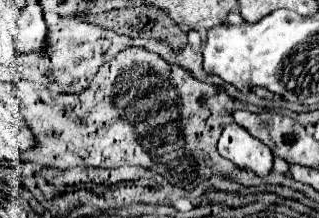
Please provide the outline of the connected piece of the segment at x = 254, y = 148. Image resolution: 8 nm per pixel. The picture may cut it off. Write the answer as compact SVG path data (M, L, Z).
M227 123L219 137L219 153L231 159L237 167L255 171L257 175L267 175L273 167L273 153L265 143L249 135L241 125Z

